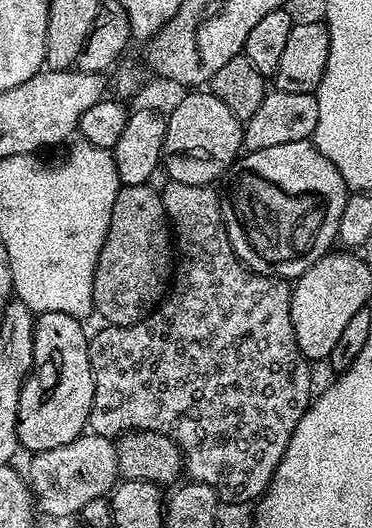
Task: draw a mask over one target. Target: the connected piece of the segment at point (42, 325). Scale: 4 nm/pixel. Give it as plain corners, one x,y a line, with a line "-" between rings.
41,312
36,316
35,344
34,344
34,362
32,363
32,373
24,379
22,386
22,394
18,402
18,426
16,433
20,439
20,448
26,450
29,448
29,453
54,450
55,447
64,446
68,442
74,442
80,435
86,432
88,428
88,415
92,409
94,402
94,378
92,377
92,367
90,366
90,354
88,353
88,342
90,339
89,333
84,333
85,325
81,321
76,320
70,314
62,314
61,312

